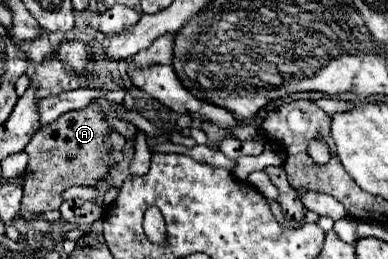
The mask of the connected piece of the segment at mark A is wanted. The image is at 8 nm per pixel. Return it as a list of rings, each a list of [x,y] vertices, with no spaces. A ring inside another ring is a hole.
[[[88,105],[84,109],[78,109],[78,111],[68,111],[68,113],[60,115],[56,121],[42,125],[38,135],[34,135],[24,149],[30,155],[30,163],[28,163],[26,173],[24,173],[26,183],[24,183],[22,209],[28,209],[32,213],[44,213],[50,209],[58,209],[62,205],[62,193],[68,187],[100,183],[106,177],[106,173],[110,171],[110,167],[124,159],[124,155],[122,155],[124,145],[126,145],[126,139],[116,129],[112,129],[108,125],[106,113],[98,105]]]

